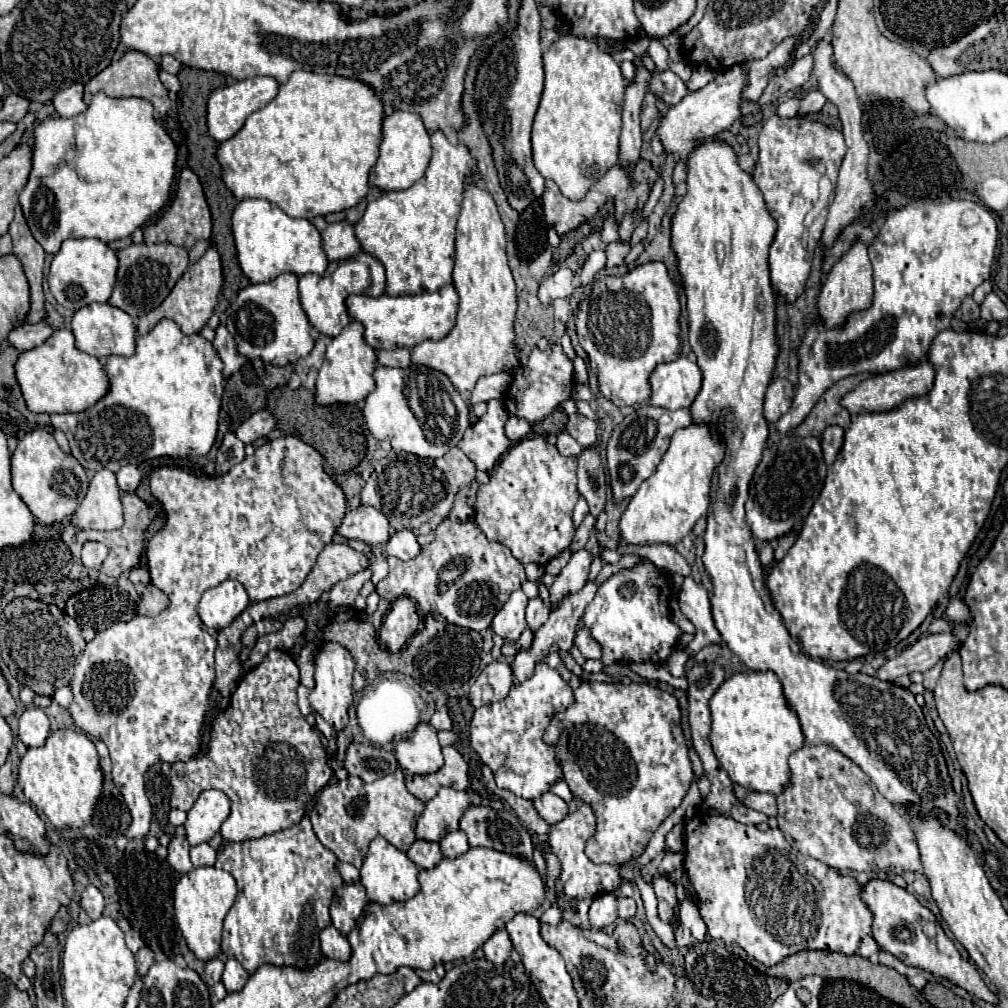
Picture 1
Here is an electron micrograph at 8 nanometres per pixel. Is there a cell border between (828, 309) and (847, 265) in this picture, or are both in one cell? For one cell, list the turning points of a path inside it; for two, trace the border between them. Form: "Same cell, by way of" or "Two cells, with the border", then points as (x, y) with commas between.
Same cell, by way of (831, 297), (836, 278)

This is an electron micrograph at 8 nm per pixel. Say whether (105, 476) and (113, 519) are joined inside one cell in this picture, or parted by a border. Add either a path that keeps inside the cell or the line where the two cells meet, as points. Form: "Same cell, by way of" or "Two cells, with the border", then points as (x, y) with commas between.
Same cell, by way of (107, 498)

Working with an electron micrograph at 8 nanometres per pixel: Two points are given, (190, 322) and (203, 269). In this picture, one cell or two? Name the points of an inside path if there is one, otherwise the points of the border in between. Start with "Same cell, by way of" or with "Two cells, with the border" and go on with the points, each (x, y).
Same cell, by way of (203, 315)

